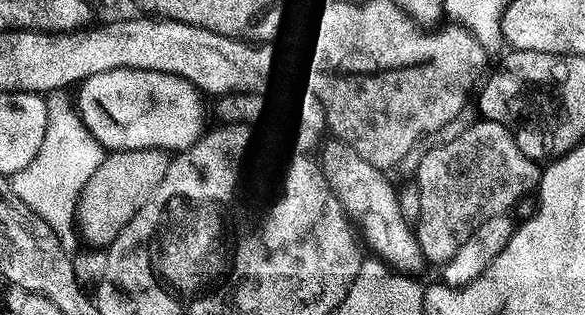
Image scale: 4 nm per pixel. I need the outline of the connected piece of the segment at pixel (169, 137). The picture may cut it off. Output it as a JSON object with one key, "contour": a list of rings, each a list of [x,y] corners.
{"contour":[[[139,68],[103,70],[99,74],[91,74],[91,78],[82,80],[76,92],[75,107],[81,113],[82,122],[106,150],[115,152],[136,148],[184,150],[191,147],[196,140],[201,139],[203,129],[206,127],[204,126],[205,108],[201,105],[202,93],[197,91],[190,80],[175,74]]]}

